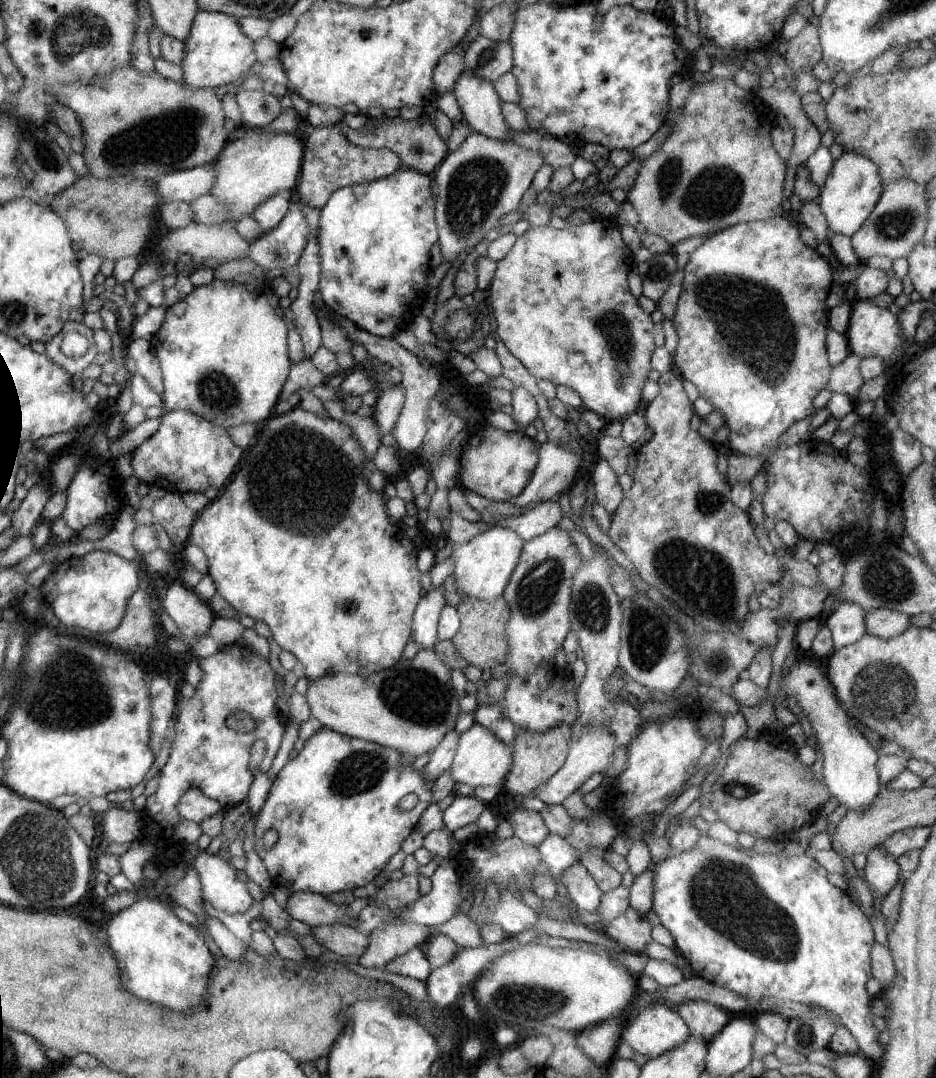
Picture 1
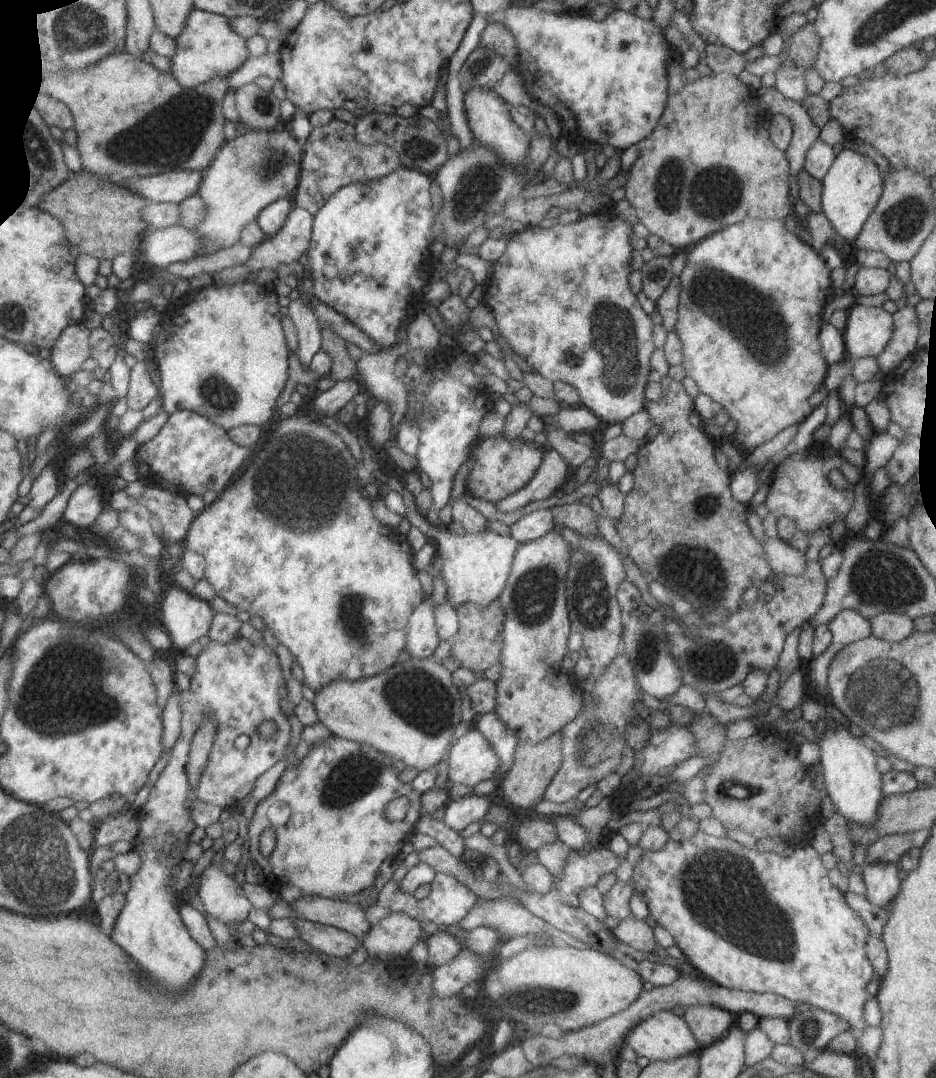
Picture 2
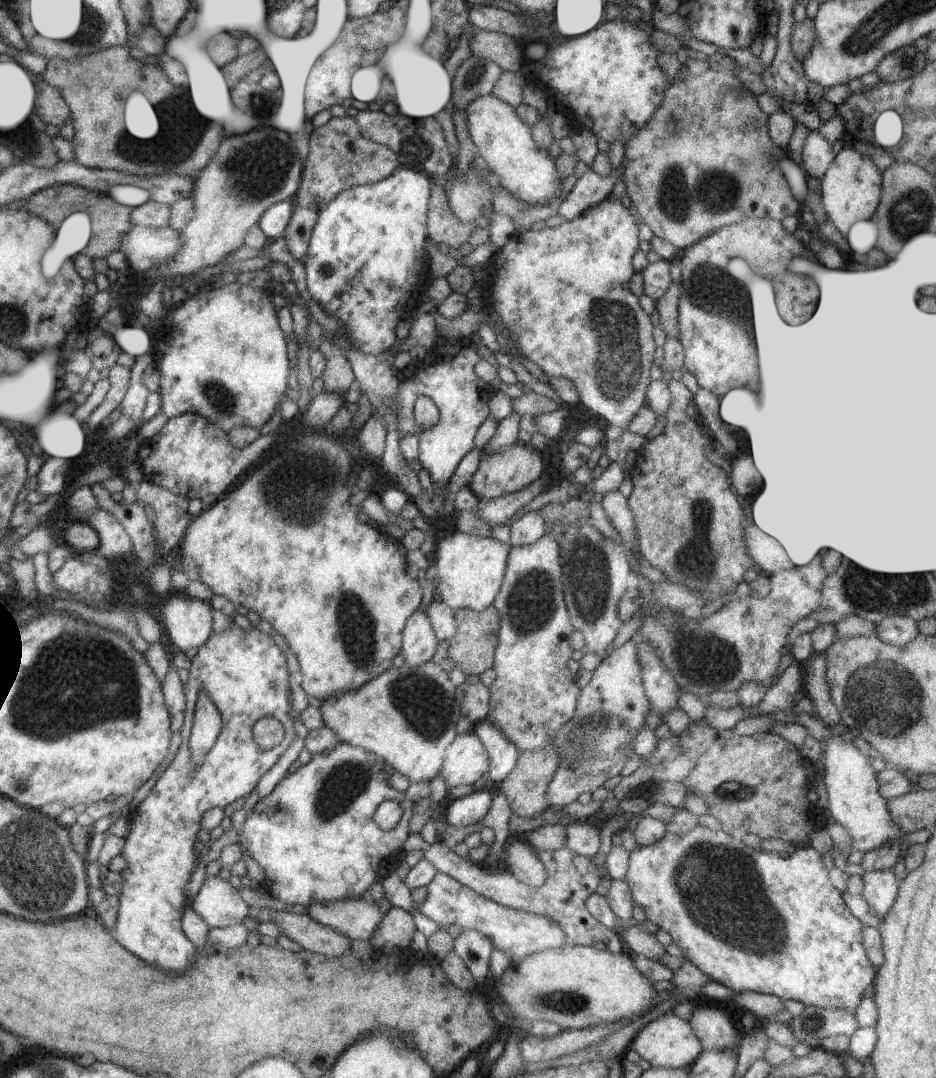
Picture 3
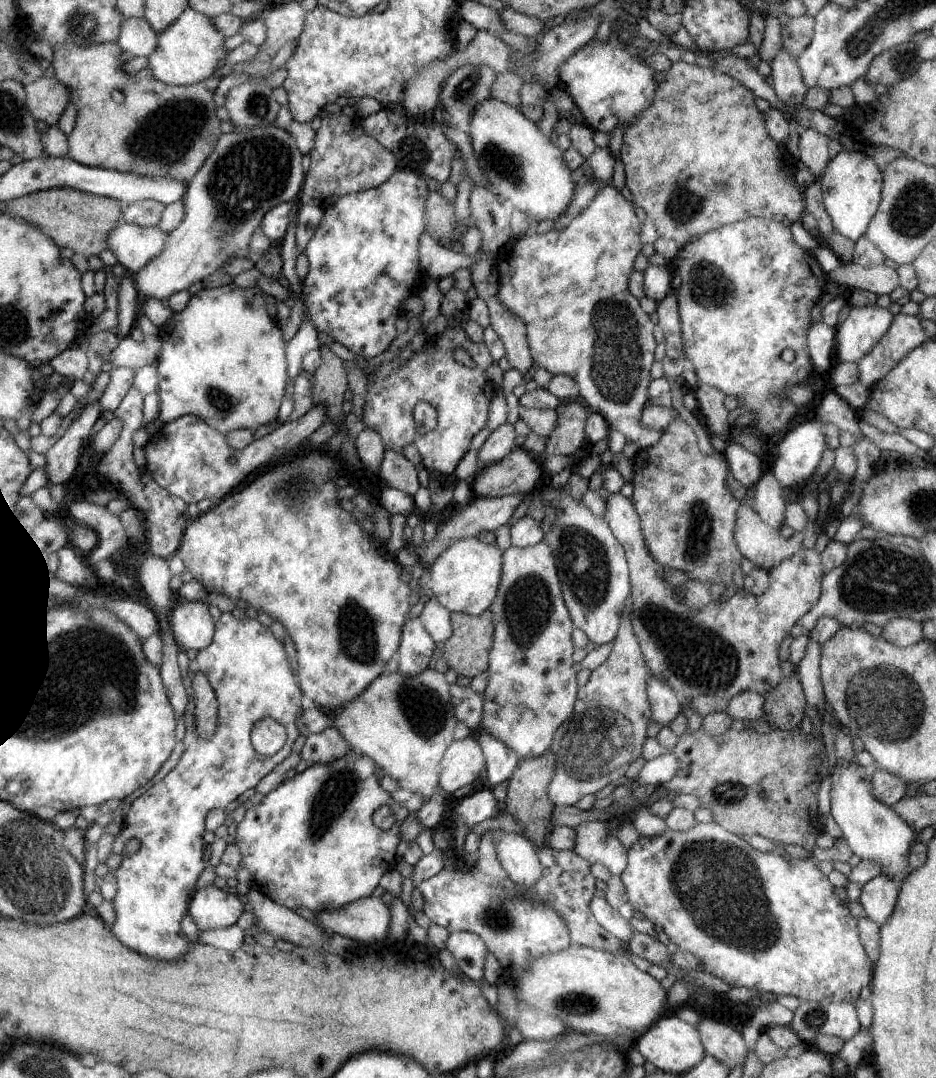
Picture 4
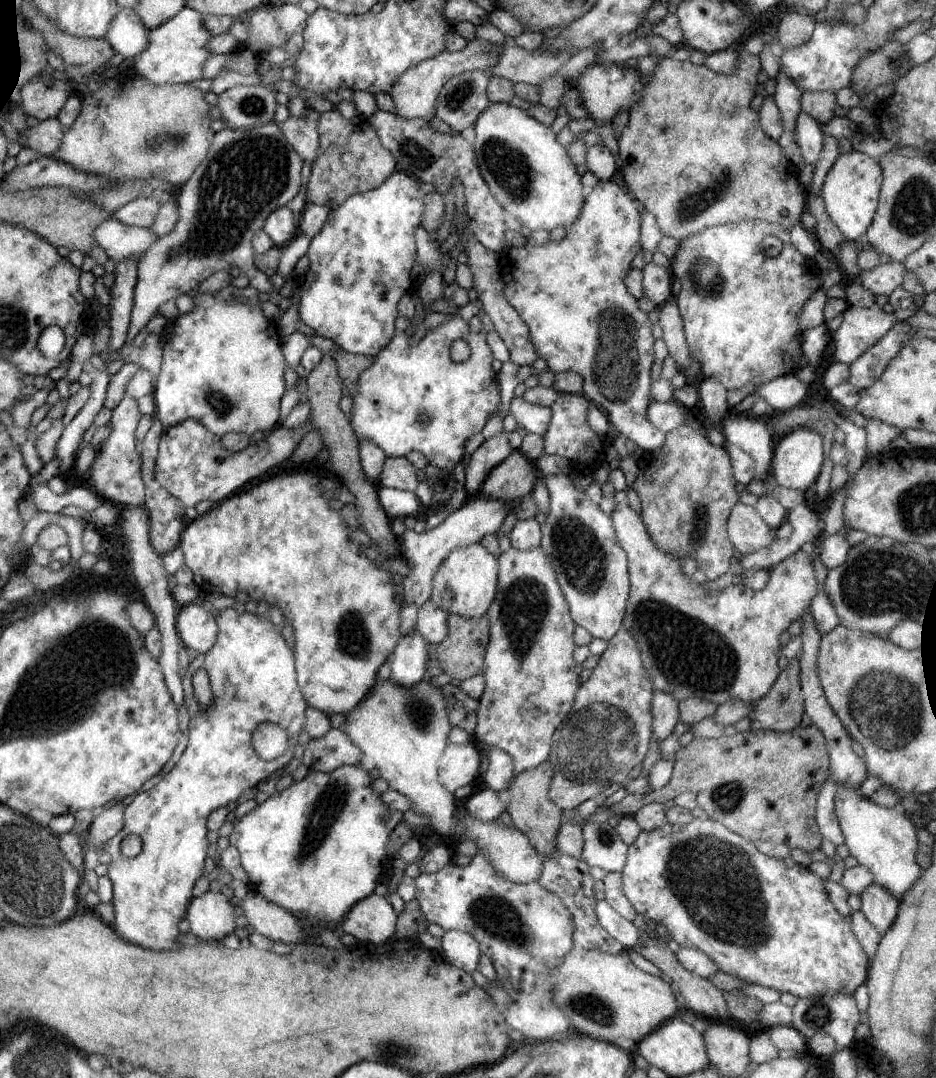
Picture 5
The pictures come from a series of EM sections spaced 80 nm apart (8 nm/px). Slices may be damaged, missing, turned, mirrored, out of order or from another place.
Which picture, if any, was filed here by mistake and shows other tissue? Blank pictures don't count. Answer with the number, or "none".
none

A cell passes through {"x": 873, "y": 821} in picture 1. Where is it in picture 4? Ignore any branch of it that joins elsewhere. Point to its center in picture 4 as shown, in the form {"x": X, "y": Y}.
{"x": 925, "y": 810}

